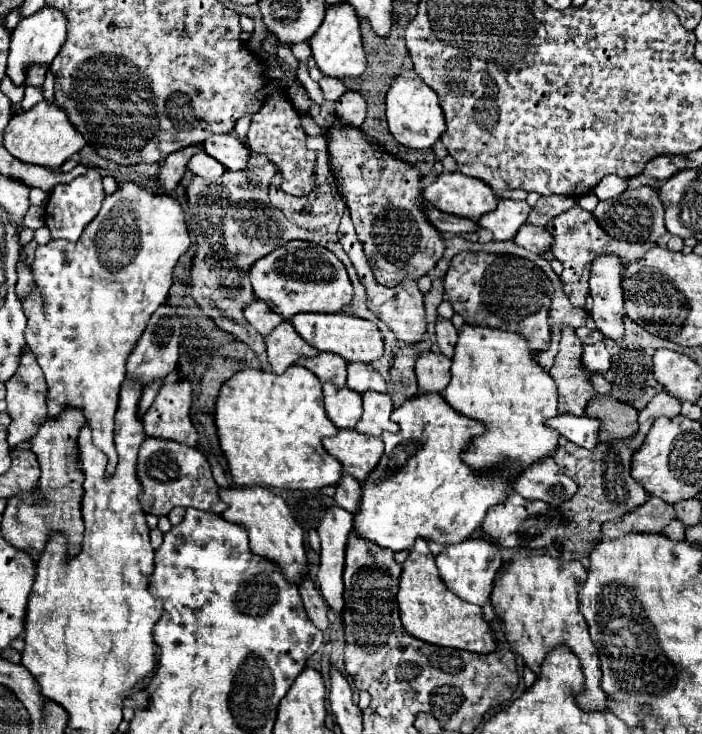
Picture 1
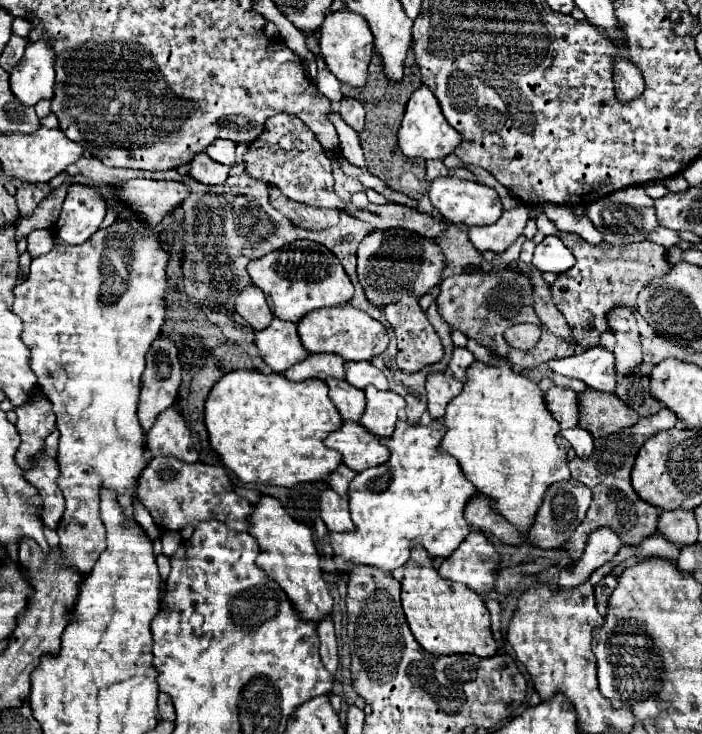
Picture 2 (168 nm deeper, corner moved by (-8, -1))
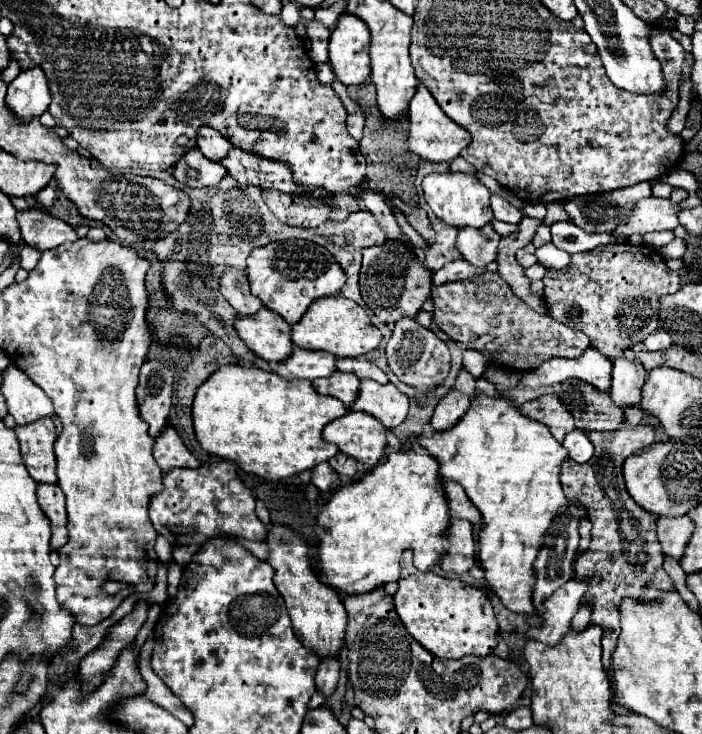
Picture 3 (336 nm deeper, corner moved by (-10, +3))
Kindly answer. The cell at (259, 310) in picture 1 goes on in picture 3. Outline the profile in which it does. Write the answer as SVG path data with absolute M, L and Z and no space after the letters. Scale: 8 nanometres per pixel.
M226 270L220 276L220 292L232 304L232 308L242 314L250 316L256 314L264 304L250 292L250 284L242 270Z

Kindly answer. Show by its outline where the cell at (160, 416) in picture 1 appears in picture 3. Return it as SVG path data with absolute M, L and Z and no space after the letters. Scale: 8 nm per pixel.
M166 426L156 438L154 438L154 460L162 468L162 472L168 472L172 468L198 468L198 458L186 448L184 440L176 432L174 426Z

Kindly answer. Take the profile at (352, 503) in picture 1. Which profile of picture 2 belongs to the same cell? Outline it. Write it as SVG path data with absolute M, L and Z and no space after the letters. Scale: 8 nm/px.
M340 464L330 476L328 476L328 486L334 490L334 492L338 492L340 496L346 496L346 492L348 492L348 484L352 482L352 478L356 476L356 472L354 470L350 470L348 466L344 466L344 464Z

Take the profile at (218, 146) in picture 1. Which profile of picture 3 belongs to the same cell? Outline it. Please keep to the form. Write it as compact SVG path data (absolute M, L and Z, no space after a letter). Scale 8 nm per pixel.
M202 126L198 130L198 148L210 160L220 162L222 158L228 156L232 144L230 144L230 140L226 140L226 136L220 136L218 130L214 130L210 126Z

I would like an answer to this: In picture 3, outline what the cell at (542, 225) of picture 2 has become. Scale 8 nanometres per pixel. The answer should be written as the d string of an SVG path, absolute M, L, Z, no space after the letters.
M554 222L550 228L552 228L552 242L568 254L586 252L586 250L594 250L596 246L618 242L612 234L588 234L572 222Z

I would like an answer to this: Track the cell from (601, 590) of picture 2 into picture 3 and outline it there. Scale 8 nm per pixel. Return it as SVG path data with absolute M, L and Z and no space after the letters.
M624 426L620 430L614 430L614 432L588 432L588 438L594 444L594 456L586 464L578 464L574 460L566 460L562 464L560 482L562 482L564 494L570 500L580 500L582 504L586 504L588 518L592 522L592 542L590 542L590 548L576 558L574 572L580 572L578 576L582 576L582 578L590 578L590 586L588 586L588 592L584 594L582 602L586 602L588 598L592 598L594 600L594 614L602 616L602 618L592 618L590 622L598 624L604 630L602 662L604 662L606 670L610 670L610 656L614 652L616 638L620 634L618 602L624 596L638 596L638 592L642 596L642 578L644 578L644 600L654 600L660 590L674 590L672 580L668 578L668 574L662 568L664 554L662 554L662 548L660 548L658 538L656 538L656 516L650 514L650 512L646 512L642 506L638 506L632 500L632 496L626 492L626 484L624 484L624 476L622 476L622 464L624 464L624 460L628 456L632 456L634 452L642 450L644 446L650 446L656 440L658 430L660 428L656 428L656 426L638 426L638 428L626 428Z

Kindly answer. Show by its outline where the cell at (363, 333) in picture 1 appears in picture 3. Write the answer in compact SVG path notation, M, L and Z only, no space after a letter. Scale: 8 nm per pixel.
M338 294L316 300L306 310L306 316L302 316L302 320L292 326L292 342L304 350L326 350L338 358L344 358L344 356L364 356L376 350L382 342L382 334L370 322L362 306Z

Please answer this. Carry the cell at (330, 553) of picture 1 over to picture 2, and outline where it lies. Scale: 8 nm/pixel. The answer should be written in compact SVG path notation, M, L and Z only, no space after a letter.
M332 488L320 494L320 516L328 526L328 532L348 532L352 530L348 498L338 496Z

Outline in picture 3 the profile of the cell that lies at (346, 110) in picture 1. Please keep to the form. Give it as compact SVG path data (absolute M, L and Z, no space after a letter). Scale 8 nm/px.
M344 96L342 98L342 104L346 106L348 110L348 132L354 140L360 140L362 138L362 130L364 130L364 112L362 112L362 106L358 102L354 102L352 98Z

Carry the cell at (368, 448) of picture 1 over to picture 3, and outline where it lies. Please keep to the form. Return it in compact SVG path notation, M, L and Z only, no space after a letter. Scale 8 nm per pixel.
M350 410L342 418L332 420L324 432L324 440L336 444L340 452L354 456L366 468L378 464L386 448L386 428L366 412Z

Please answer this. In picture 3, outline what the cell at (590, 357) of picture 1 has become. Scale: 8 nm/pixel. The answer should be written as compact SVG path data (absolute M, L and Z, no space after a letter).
M586 348L586 352L578 358L554 358L540 364L534 372L526 372L522 376L522 384L530 388L550 386L556 382L566 382L570 378L588 382L602 392L610 390L612 378L612 360L602 356L596 348Z

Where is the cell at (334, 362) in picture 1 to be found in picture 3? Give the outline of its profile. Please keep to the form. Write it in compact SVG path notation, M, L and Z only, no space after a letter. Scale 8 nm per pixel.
M294 346L290 358L286 358L276 366L276 374L286 380L296 380L296 378L316 380L322 376L332 376L336 372L334 362L336 358L330 352L320 352L320 350L312 352Z

